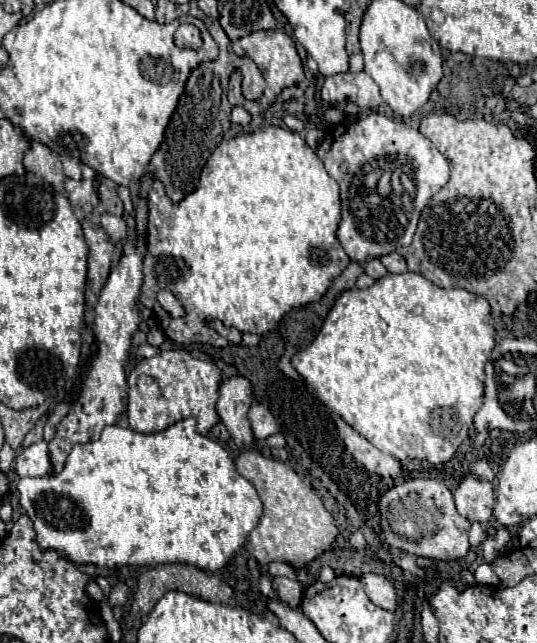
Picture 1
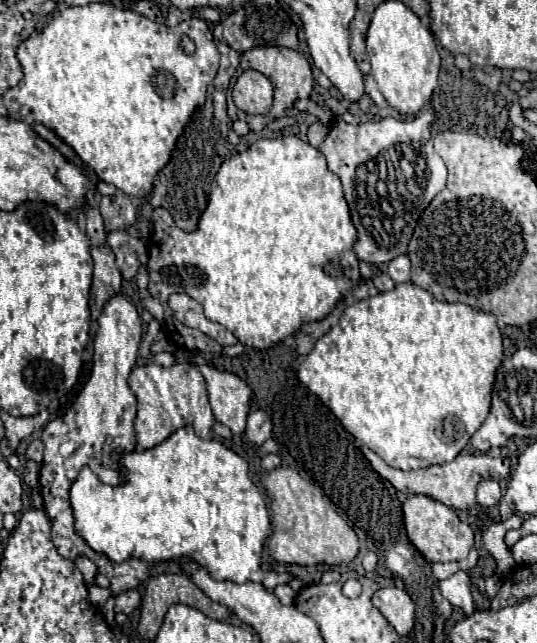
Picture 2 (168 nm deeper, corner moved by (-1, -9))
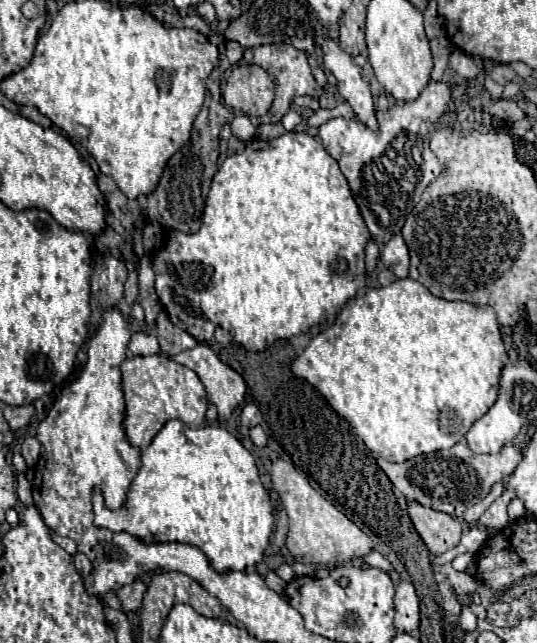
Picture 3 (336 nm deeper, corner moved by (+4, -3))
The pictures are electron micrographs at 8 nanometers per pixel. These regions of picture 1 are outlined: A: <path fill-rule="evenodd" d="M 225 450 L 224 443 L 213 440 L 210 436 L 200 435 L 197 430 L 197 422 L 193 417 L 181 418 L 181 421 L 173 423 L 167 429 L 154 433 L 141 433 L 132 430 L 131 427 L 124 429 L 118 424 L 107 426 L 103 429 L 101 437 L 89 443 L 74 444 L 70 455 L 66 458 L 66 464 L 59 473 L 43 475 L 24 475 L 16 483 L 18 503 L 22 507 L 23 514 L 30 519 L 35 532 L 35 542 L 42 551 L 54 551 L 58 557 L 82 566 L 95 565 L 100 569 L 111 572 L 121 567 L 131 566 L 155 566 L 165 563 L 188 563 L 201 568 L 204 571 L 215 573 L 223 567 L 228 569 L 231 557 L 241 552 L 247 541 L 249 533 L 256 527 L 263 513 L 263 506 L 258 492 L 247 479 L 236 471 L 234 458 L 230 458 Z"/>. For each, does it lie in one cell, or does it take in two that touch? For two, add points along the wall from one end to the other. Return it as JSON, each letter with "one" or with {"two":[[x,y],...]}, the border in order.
{"A":"one"}

